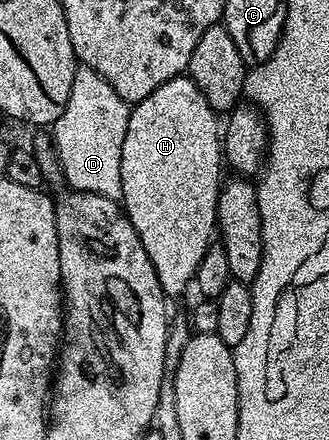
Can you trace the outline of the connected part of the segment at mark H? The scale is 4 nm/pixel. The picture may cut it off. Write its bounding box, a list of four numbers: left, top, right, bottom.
[120,76,223,300]

